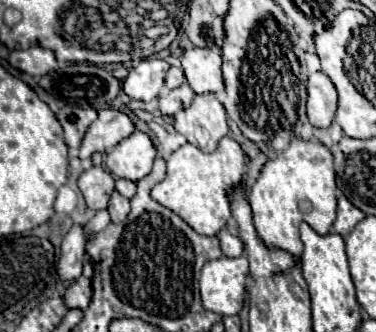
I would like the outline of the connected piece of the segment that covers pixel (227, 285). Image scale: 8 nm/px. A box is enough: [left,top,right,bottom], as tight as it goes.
[201,257,249,315]

